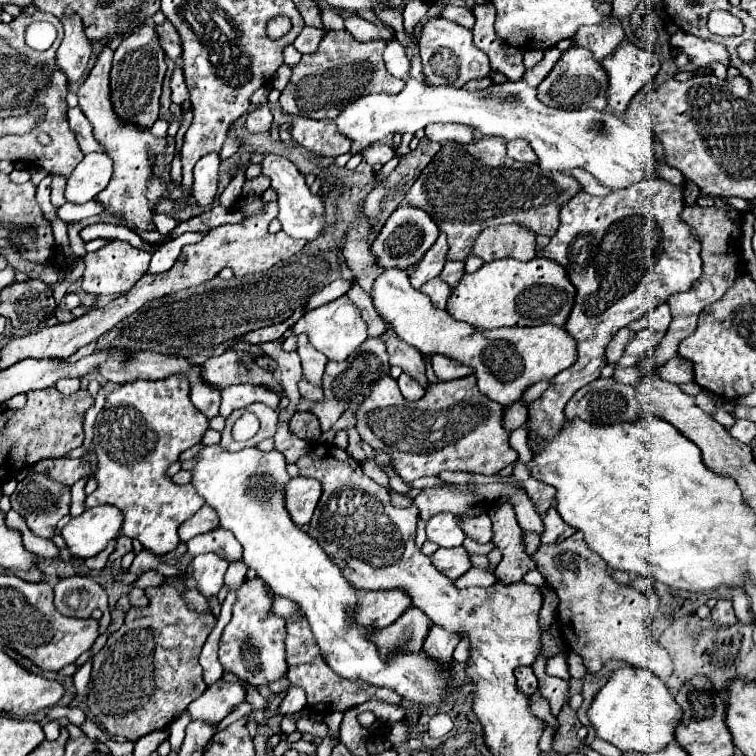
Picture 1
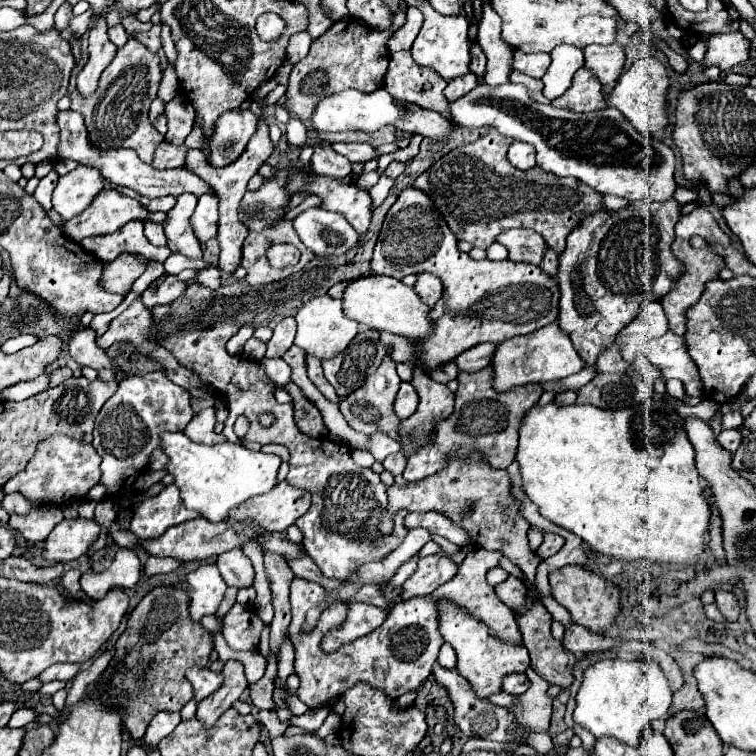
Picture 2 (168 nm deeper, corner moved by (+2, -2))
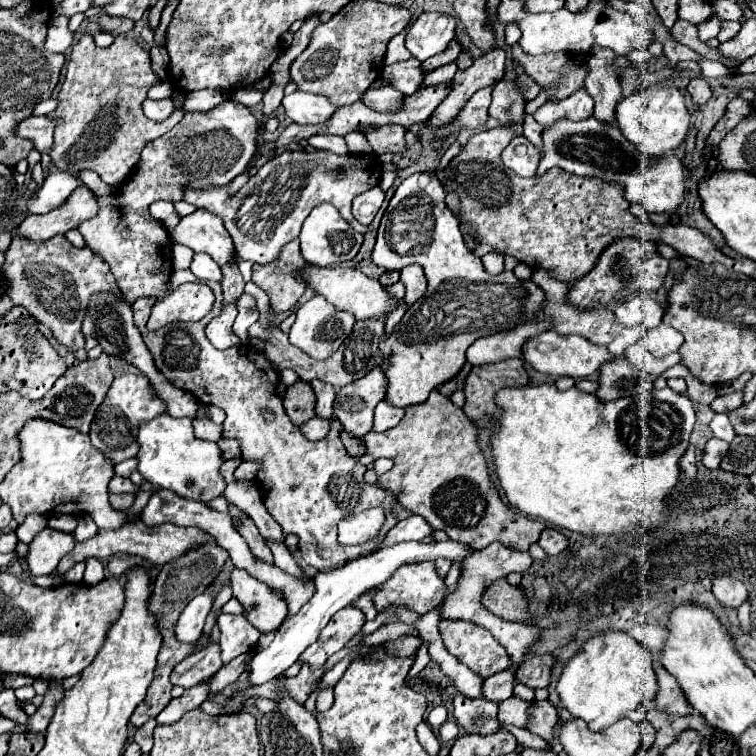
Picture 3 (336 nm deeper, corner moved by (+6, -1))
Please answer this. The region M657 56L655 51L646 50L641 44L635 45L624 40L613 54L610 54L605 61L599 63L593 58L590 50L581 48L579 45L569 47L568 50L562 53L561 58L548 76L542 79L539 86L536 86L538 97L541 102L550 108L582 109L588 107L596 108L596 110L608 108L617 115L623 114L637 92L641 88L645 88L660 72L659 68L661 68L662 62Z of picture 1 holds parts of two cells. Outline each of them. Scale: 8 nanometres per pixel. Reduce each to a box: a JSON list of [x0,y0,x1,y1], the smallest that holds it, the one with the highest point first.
[[600,40,662,115],[536,46,608,110]]

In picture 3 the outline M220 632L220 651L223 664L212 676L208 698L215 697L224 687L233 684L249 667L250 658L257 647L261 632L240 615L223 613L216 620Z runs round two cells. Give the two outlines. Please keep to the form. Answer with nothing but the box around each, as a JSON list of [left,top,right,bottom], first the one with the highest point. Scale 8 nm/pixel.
[[216,613,261,664],[208,653,253,698]]

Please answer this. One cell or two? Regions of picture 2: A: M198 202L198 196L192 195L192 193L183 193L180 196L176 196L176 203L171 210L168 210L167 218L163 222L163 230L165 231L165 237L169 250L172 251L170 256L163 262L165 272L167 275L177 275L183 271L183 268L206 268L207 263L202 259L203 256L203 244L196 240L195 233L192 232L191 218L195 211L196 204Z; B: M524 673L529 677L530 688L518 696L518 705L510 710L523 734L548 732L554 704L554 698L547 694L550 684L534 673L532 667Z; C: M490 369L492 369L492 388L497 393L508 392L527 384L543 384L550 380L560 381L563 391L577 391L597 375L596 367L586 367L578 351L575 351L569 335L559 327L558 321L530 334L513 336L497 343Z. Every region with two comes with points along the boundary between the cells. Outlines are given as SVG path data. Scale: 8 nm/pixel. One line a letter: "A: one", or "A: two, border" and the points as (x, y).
A: two, border (172, 253), (179, 252), (190, 258), (201, 259)
B: one
C: two, border (585, 367), (572, 374), (560, 381)

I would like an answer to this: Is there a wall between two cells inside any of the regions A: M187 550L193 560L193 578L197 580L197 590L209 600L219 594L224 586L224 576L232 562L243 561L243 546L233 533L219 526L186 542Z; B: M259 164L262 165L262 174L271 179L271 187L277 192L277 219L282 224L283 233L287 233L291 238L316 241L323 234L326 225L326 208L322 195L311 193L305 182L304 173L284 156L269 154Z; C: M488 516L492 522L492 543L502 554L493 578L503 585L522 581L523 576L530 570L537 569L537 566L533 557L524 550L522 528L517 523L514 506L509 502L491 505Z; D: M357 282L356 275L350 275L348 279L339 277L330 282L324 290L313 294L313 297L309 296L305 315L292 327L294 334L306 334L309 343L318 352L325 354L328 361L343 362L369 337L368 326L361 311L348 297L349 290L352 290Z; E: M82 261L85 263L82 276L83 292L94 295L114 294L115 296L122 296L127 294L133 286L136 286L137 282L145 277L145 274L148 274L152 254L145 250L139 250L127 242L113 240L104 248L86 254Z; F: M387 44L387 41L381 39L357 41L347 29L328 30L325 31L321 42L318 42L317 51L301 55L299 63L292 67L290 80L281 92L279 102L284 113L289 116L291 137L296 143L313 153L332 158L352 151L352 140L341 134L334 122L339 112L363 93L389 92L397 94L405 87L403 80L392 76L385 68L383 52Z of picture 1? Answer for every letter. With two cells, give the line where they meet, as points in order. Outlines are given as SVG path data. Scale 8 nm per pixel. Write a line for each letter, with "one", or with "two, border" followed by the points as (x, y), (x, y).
A: two, border (193, 557), (201, 553), (214, 552), (229, 563)
B: one
C: one
D: two, border (347, 295), (333, 298), (306, 311)
E: one
F: two, border (289, 116), (301, 115), (313, 119), (333, 119)

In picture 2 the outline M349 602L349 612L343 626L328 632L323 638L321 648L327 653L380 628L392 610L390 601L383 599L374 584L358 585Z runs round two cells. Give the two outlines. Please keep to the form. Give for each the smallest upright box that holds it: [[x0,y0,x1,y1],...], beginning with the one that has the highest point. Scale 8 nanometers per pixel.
[[349,584,392,610],[321,602,392,653]]

